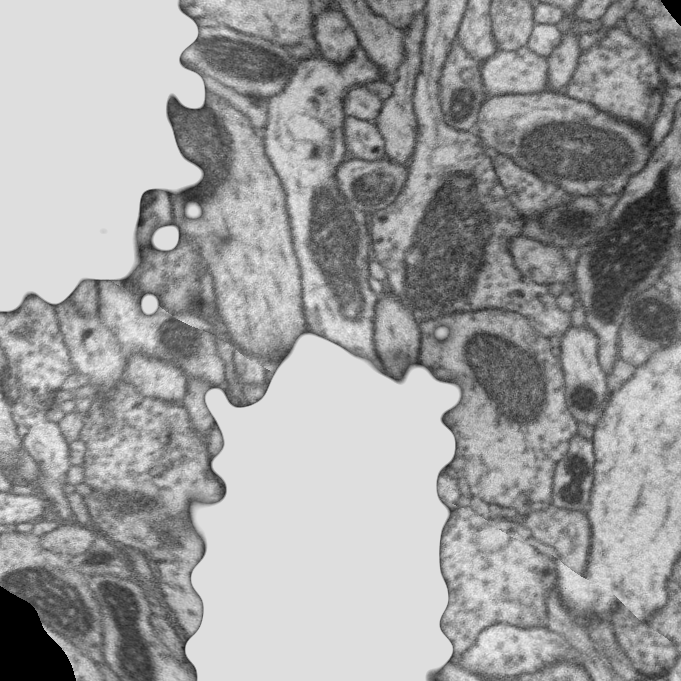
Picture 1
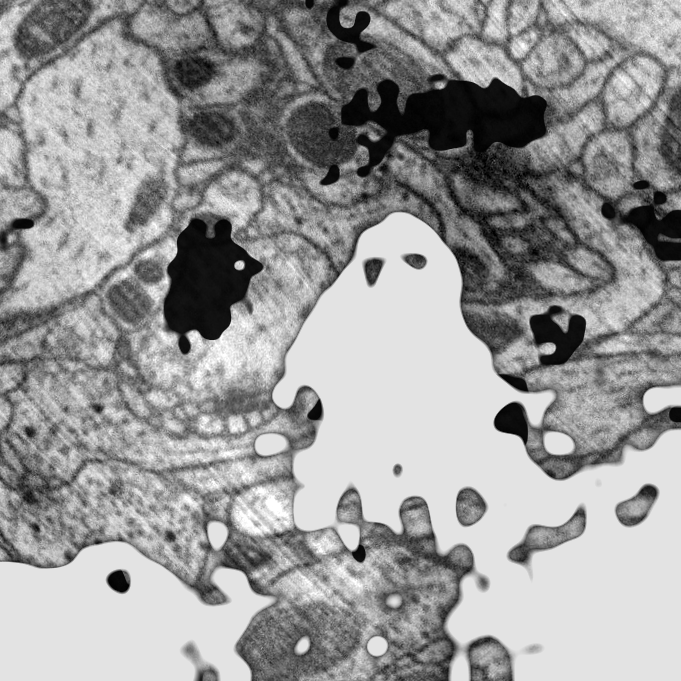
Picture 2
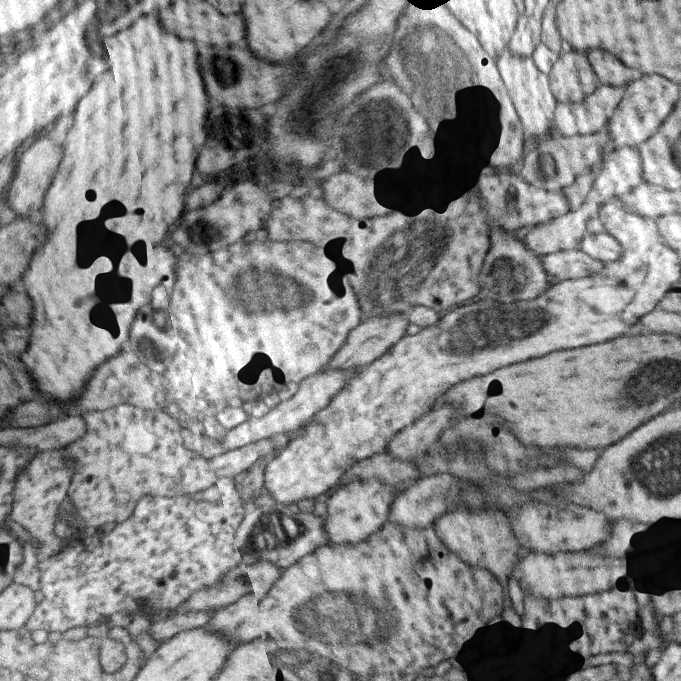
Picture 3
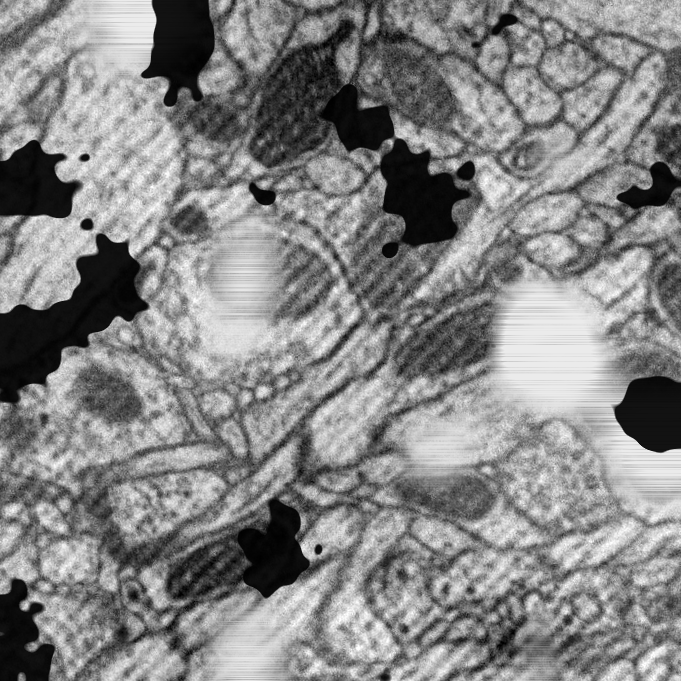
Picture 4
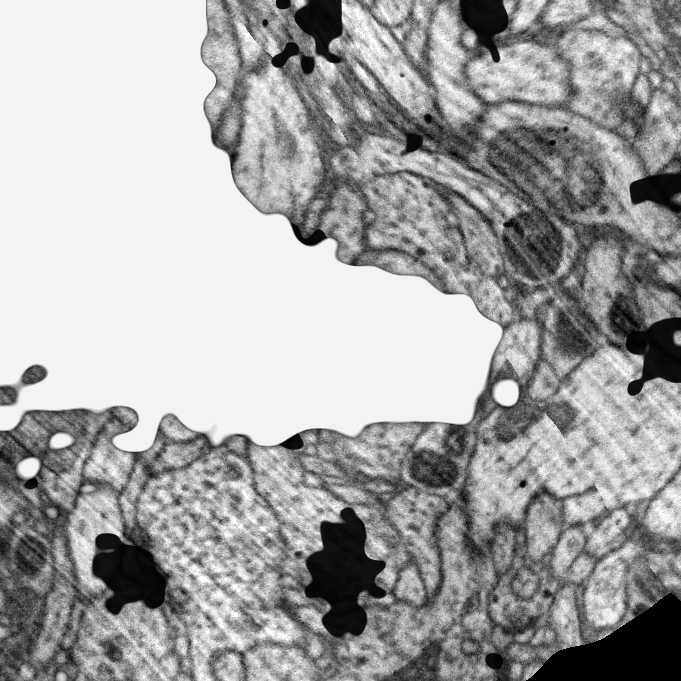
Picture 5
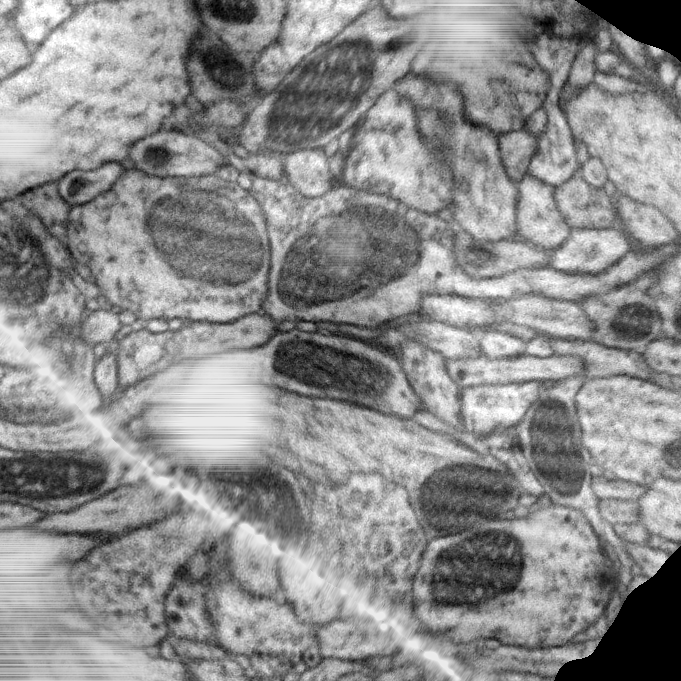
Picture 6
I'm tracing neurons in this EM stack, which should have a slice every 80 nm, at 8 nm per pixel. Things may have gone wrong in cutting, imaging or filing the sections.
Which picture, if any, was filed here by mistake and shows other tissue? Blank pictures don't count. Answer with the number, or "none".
none

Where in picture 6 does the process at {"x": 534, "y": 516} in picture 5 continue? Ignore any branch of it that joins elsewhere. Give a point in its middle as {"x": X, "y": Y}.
{"x": 1, "y": 53}

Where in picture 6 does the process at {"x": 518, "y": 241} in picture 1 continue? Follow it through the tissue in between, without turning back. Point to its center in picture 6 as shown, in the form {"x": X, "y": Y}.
{"x": 309, "y": 171}

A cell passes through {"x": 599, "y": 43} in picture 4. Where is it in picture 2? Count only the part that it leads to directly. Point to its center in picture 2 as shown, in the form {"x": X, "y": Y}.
{"x": 592, "y": 44}

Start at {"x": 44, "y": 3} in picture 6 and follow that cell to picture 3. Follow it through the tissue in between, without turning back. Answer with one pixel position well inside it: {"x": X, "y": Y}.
{"x": 33, "y": 175}

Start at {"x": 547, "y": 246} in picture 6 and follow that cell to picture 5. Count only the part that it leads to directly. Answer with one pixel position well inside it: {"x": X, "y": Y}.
{"x": 499, "y": 74}

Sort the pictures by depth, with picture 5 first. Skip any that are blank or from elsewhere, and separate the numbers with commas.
5, 2, 3, 1, 4, 6

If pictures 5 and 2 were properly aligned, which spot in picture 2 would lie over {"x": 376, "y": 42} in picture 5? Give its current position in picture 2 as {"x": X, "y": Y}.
{"x": 581, "y": 199}

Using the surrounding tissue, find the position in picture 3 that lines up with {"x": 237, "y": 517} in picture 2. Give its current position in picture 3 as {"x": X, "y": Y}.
{"x": 268, "y": 490}

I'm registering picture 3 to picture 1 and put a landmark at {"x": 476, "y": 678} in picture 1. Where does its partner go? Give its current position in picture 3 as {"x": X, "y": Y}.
{"x": 21, "y": 525}

